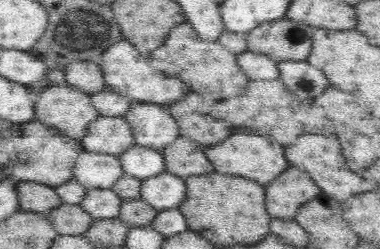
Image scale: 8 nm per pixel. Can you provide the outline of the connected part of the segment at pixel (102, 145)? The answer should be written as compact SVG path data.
M99 116L79 140L84 151L118 156L135 145L131 126L122 116Z

